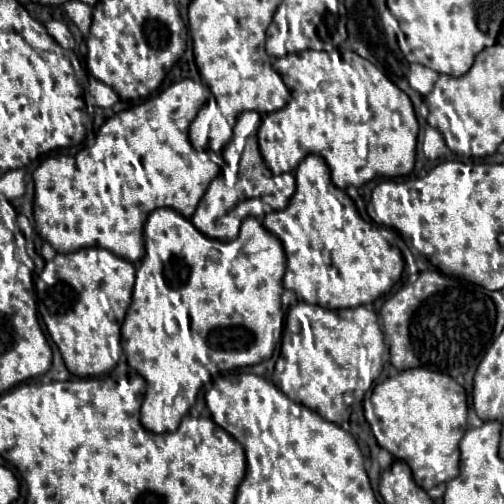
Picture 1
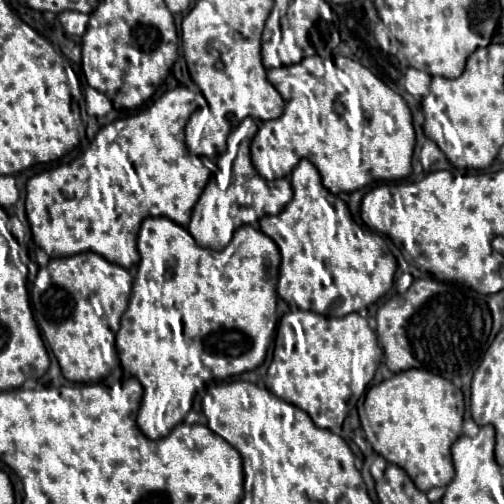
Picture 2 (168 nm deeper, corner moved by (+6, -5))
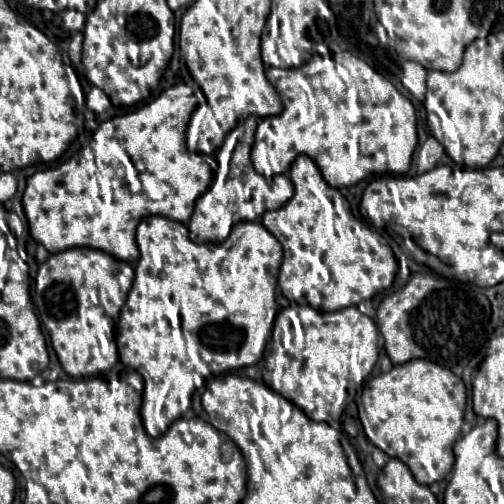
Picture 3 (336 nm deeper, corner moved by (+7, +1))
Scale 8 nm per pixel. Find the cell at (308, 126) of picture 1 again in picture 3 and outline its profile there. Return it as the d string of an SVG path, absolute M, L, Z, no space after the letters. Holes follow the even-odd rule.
M351 51L321 56L314 54L298 70L290 68L266 68L266 78L280 92L283 110L278 116L262 118L256 130L256 142L252 146L252 164L258 174L270 178L274 174L284 174L298 154L308 154L320 168L324 180L332 188L354 186L366 174L406 174L412 162L412 152L418 144L416 138L416 114L412 102L400 94L384 76L372 70L368 64Z

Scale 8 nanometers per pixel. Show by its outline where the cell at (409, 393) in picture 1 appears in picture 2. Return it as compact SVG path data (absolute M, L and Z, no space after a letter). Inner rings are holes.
M411 368L371 386L358 415L365 438L375 452L401 466L421 492L429 492L435 486L447 486L453 478L451 444L461 436L463 412L465 402L459 388L443 376Z

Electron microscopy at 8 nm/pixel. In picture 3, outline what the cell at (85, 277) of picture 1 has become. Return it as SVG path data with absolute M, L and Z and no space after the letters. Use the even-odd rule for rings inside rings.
M70 248L52 254L35 278L34 306L50 334L62 368L72 378L90 378L119 360L114 327L134 280L134 268L94 248Z

